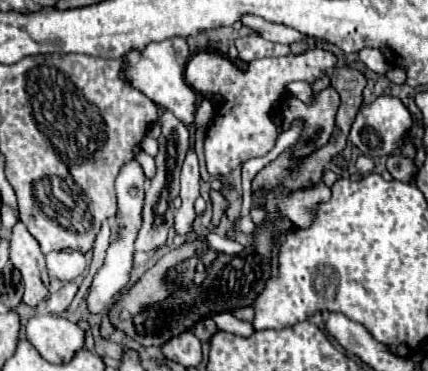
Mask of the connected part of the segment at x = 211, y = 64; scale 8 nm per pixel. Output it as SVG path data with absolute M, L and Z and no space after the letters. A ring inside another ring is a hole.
M310 47L306 53L286 55L286 57L262 58L250 62L242 71L226 55L218 51L198 51L186 65L186 81L196 93L220 95L224 103L218 107L214 123L208 127L204 141L206 167L210 175L228 175L238 165L252 157L266 155L278 139L278 129L274 129L272 109L282 105L282 97L288 93L288 83L306 81L314 83L336 67L336 55L328 49Z

